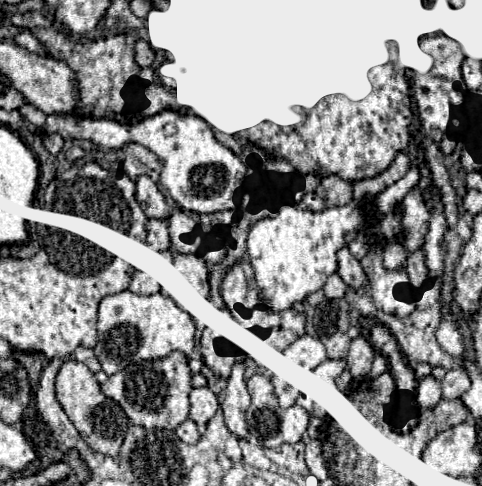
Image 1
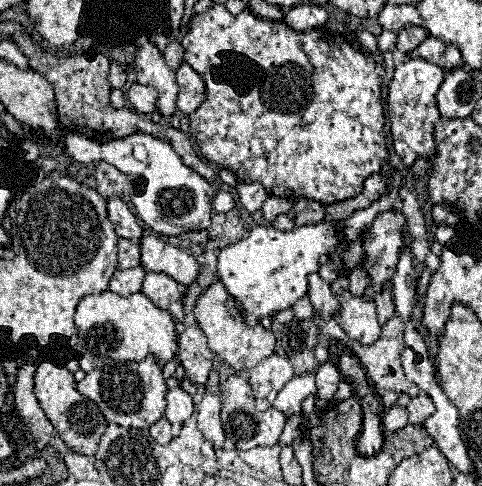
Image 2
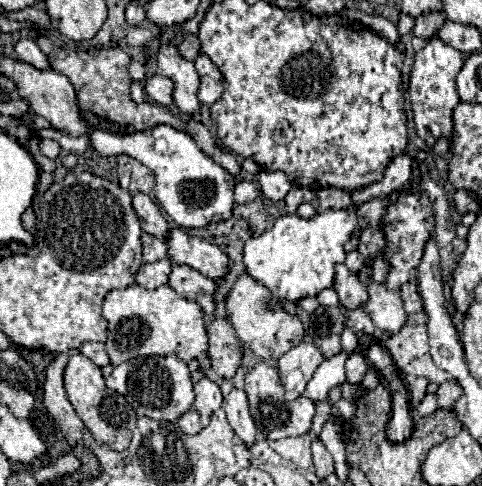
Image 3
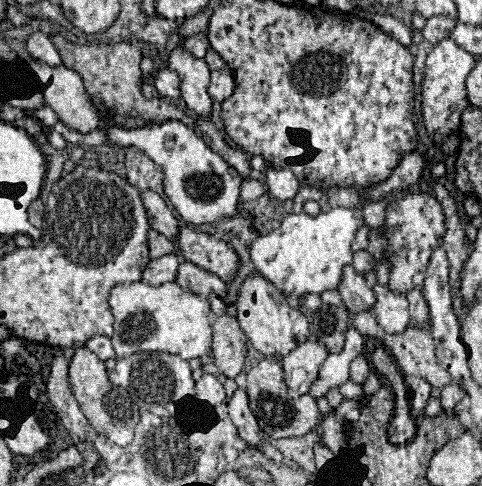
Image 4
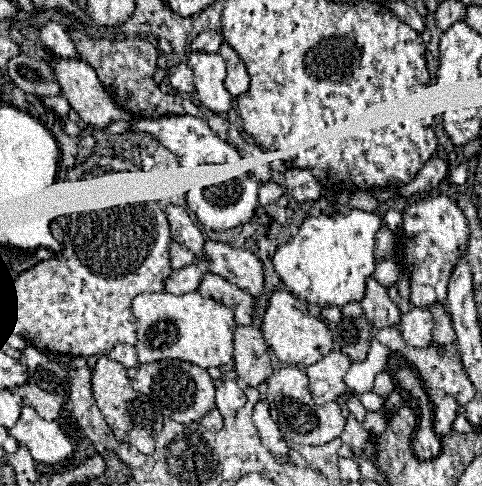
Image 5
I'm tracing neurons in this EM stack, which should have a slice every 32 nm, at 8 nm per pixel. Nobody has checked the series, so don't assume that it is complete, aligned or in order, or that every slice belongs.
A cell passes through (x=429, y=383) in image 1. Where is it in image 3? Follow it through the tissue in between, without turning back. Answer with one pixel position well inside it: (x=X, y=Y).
(x=429, y=405)

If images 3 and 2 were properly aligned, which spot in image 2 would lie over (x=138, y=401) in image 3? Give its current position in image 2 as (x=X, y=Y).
(x=109, y=407)

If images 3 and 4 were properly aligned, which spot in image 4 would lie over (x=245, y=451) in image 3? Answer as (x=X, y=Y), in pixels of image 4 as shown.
(x=246, y=448)

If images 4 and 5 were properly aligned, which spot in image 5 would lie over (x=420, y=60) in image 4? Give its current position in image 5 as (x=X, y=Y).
(x=433, y=45)

